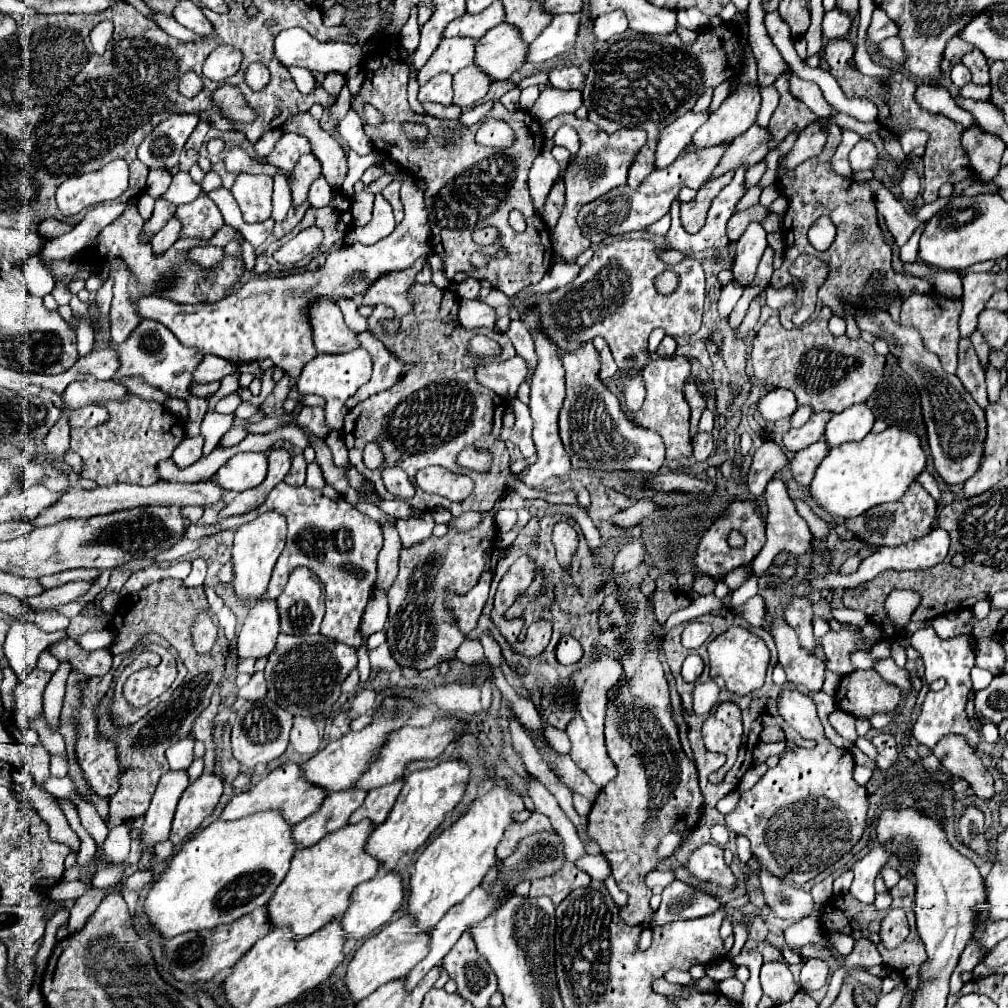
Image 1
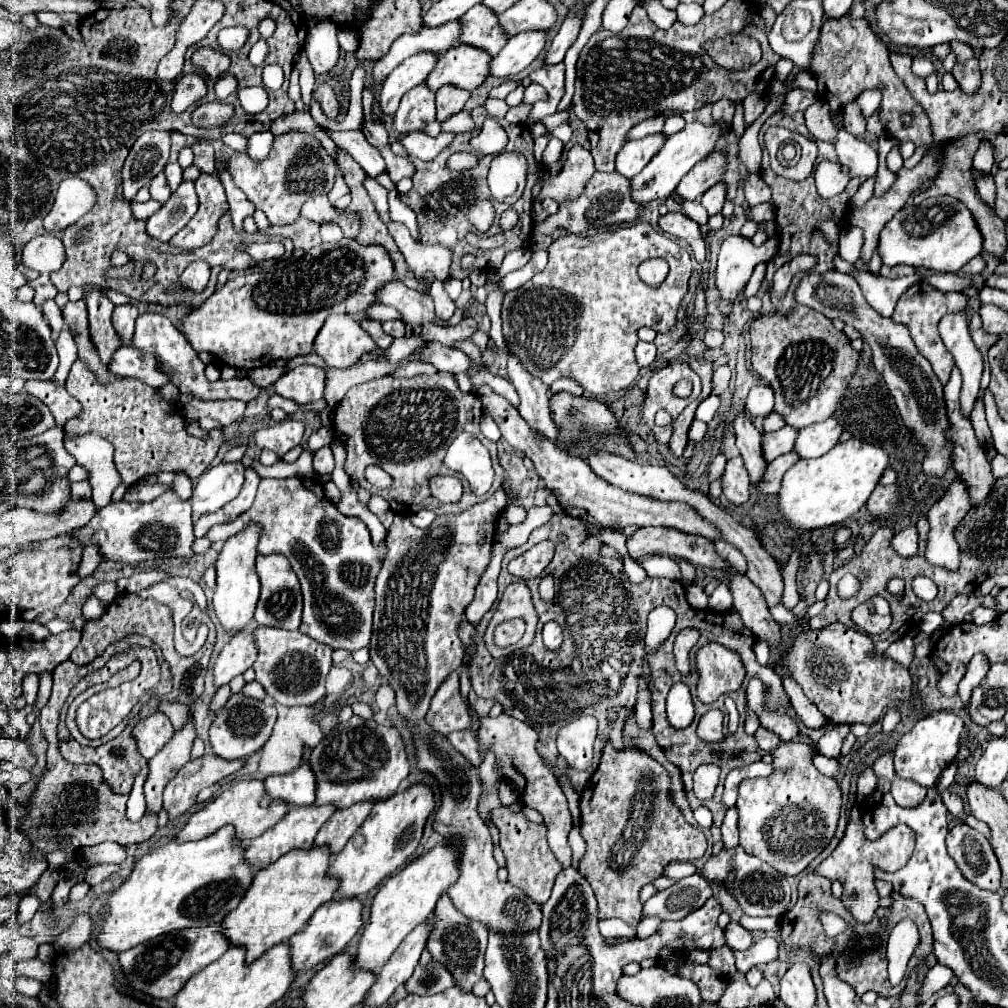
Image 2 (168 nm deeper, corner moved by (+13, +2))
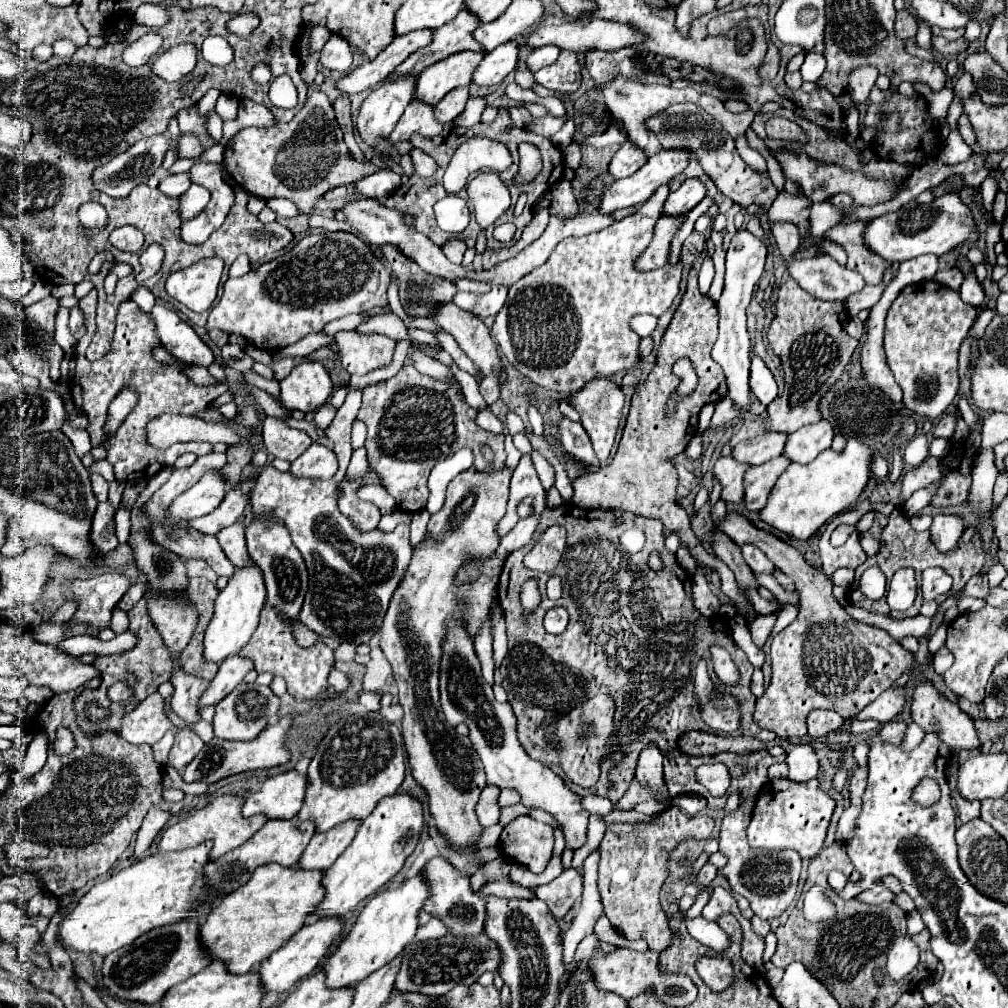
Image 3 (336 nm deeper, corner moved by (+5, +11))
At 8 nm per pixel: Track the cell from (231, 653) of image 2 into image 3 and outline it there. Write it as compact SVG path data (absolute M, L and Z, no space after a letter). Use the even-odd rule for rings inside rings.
M230 656L230 660L222 662L218 668L218 674L200 696L200 702L198 702L200 710L212 704L218 704L218 700L228 696L250 670L252 670L250 664L246 664L246 660L242 660L240 656Z

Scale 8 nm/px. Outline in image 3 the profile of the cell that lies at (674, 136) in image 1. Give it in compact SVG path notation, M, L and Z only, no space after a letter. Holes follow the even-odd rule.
M624 142L618 152L614 154L610 166L608 166L608 174L612 180L620 180L620 178L628 178L632 172L636 172L638 168L642 168L642 164L646 162L646 156L642 156L642 150Z

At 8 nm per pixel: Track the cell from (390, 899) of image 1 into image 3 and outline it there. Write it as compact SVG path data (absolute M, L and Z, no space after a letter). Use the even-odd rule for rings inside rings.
M340 918L316 920L314 924L302 926L280 950L276 950L272 956L264 958L258 964L258 976L260 976L264 990L282 994L282 992L288 992L290 988L294 988L294 984L300 982L302 978L310 976L312 970L316 970L316 964L324 958L328 946L342 934L342 930L344 930L344 922Z

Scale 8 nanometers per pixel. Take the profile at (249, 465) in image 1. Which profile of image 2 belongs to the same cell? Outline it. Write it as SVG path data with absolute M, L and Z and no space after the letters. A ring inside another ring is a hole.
M218 463L198 477L198 485L192 493L194 513L218 511L222 505L238 497L244 485L244 465L236 463Z

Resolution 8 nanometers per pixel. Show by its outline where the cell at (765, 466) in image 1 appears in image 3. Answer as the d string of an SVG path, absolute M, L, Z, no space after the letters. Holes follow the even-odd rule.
M720 456L712 468L712 476L720 482L722 492L720 500L724 502L742 502L742 478L748 468L744 464L738 464L736 460L730 460L730 456Z

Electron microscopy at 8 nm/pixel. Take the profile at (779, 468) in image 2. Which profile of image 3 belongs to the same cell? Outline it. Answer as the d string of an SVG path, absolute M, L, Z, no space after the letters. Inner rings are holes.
M778 456L758 468L750 468L744 474L744 504L746 510L750 512L758 512L764 508L770 488L774 488L778 476L782 470L786 470L786 466L790 464L790 460L786 460L784 456Z

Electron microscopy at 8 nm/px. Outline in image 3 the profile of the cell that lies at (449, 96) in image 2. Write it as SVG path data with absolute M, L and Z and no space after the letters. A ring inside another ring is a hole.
M456 88L454 92L448 92L438 106L434 106L434 118L438 122L452 122L466 106L468 100L468 88Z

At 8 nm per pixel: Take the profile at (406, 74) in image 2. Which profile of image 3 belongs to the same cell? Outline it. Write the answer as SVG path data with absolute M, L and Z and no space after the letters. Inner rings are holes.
M402 76L402 80L384 80L362 102L356 128L370 150L376 152L398 124L404 108L412 100L414 80L414 76Z

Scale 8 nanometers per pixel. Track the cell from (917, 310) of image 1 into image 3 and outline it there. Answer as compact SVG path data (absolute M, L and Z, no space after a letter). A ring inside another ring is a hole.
M934 280L906 286L896 298L896 302L892 304L886 318L884 348L886 348L890 370L894 372L894 378L904 392L904 406L916 416L936 420L954 402L958 394L958 352L974 320L976 320L976 308L964 304L956 290L944 288Z

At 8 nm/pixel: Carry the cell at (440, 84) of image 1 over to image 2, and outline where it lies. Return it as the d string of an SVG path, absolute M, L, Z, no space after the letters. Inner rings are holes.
M422 83L410 89L406 97L402 97L400 107L394 115L394 129L398 133L422 131L424 123L434 121L434 119L436 119L434 91Z

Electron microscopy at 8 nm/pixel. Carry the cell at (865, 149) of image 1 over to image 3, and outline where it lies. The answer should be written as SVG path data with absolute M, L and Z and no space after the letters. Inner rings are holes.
M870 66L854 68L848 74L848 94L852 96L852 100L856 104L862 104L868 100L868 94L870 94L876 78L878 78L878 70L870 68Z

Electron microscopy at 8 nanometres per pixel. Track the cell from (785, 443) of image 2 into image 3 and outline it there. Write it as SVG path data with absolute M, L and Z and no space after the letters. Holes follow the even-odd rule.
M764 432L756 438L750 438L750 440L742 440L738 442L730 456L742 464L748 464L748 466L760 466L768 460L772 460L774 456L780 456L782 454L782 448L784 448L784 442L786 442L786 434L776 434L776 432Z

